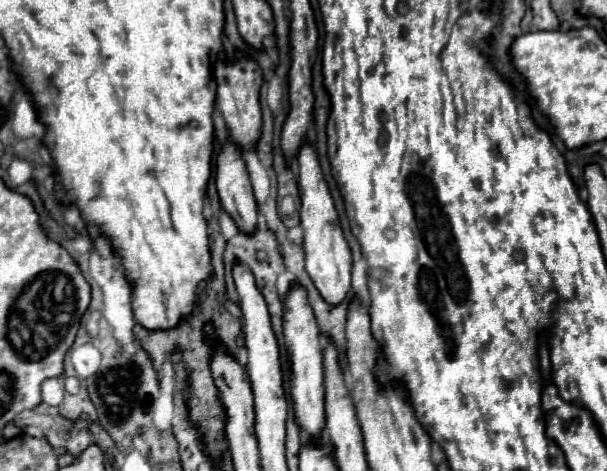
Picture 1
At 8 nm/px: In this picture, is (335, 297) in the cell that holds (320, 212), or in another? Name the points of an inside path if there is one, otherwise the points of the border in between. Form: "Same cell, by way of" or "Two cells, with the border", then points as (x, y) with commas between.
Same cell, by way of (318, 247)

